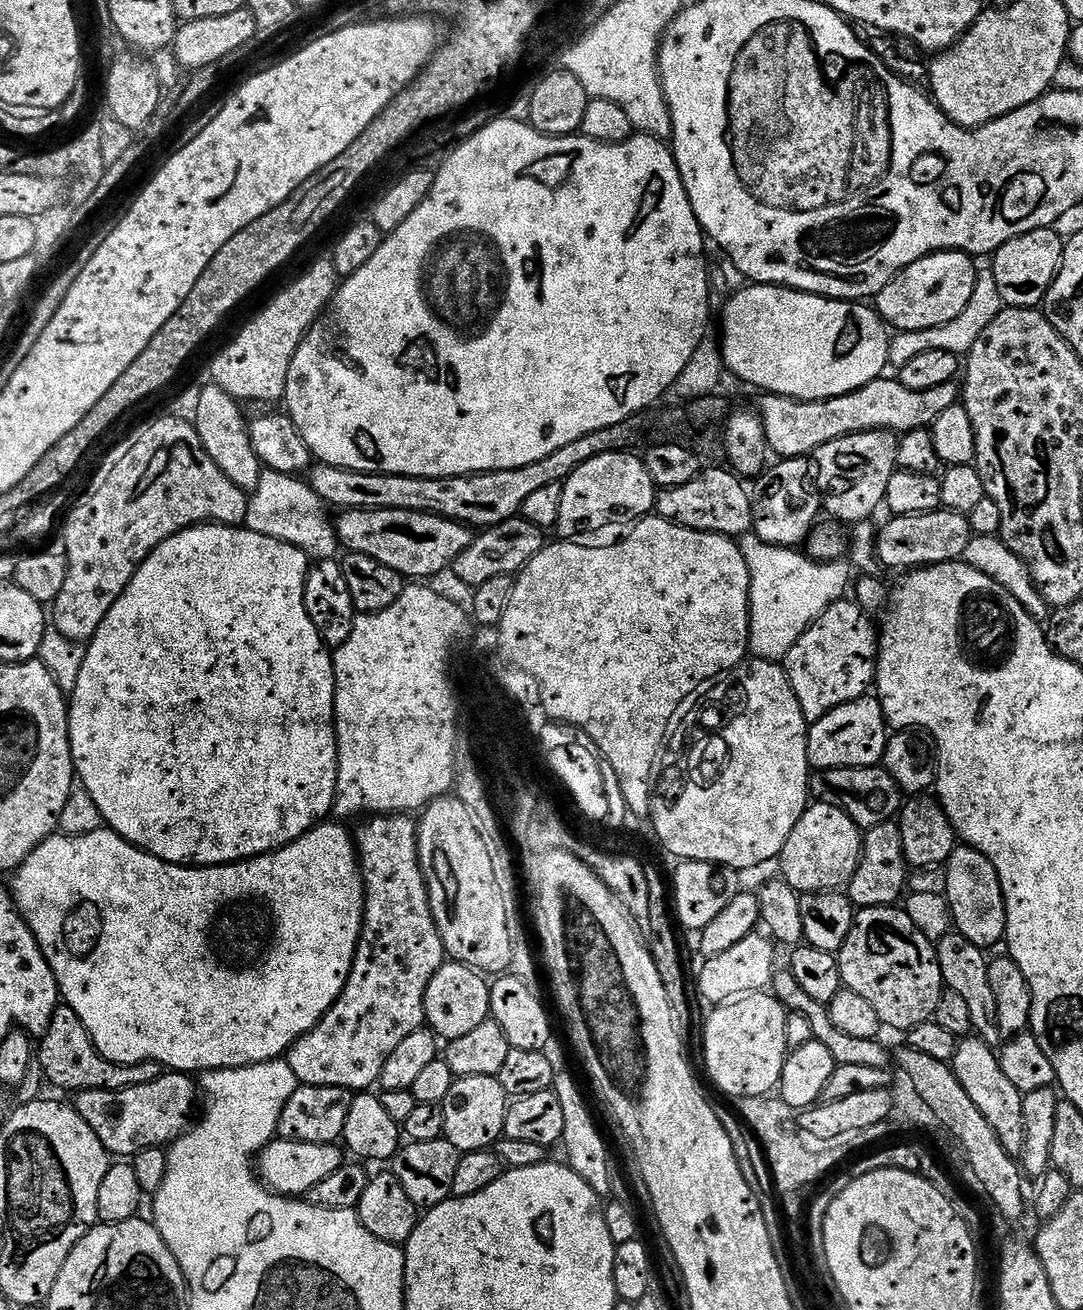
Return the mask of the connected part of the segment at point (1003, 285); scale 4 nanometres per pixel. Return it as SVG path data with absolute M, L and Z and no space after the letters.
M1055 227L1033 228L1023 234L1013 235L1012 240L996 249L992 260L992 276L1000 287L1000 296L1005 305L1035 309L1043 305L1044 296L1054 282L1060 268L1060 259L1064 256L1065 237L1056 233Z

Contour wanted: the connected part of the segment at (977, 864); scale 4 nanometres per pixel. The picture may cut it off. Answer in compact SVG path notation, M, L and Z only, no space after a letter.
M957 847L946 861L948 892L946 899L955 927L967 940L977 946L992 944L1004 936L1008 915L1004 909L1005 885L995 863L991 864L980 852L972 848Z

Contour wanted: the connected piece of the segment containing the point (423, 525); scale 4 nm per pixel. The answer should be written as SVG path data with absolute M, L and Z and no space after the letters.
M352 508L336 522L336 536L351 553L368 556L405 578L424 578L420 576L426 575L428 568L439 566L440 553L454 560L464 550L468 535L461 528L459 523L428 510Z

